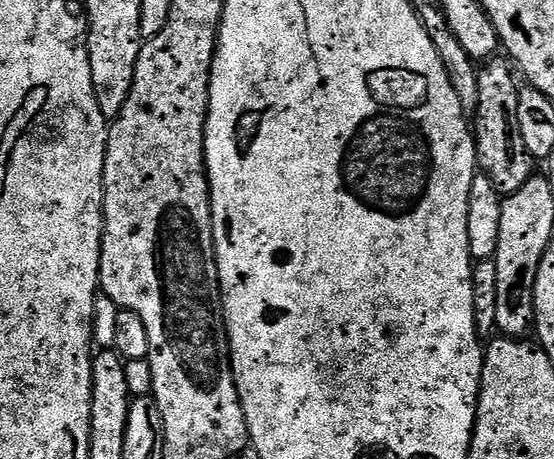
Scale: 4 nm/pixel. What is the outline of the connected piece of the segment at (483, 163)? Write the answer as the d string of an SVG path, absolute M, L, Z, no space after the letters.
M489 59L483 62L479 70L478 107L474 114L472 130L476 139L476 157L479 168L501 190L511 191L522 187L522 183L528 181L530 170L528 170L527 160L520 161L521 146L514 143L514 122L518 111L518 84L516 85L515 79L512 78L514 69L507 60L504 60L505 62L496 60Z

